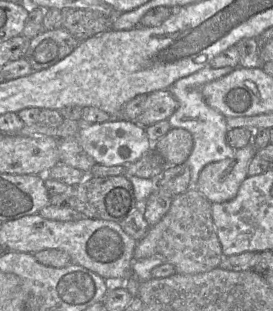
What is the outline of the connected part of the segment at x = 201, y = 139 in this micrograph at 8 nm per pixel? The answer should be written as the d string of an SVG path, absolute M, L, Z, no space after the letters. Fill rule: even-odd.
M207 66L189 76L177 80L168 88L178 102L178 108L168 118L171 128L186 129L192 134L194 140L193 149L185 162L191 171L191 187L197 184L199 174L207 164L231 158L235 154L236 150L226 142L226 134L229 130L226 117L210 107L205 102L201 93L203 85L229 74L234 69L232 67L212 68Z

